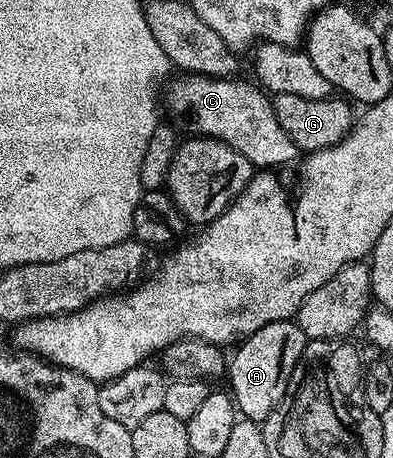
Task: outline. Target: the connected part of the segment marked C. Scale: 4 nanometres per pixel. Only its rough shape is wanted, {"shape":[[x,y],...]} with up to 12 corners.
{"shape":[[195,73],[166,112],[271,171],[301,151],[258,84]]}

